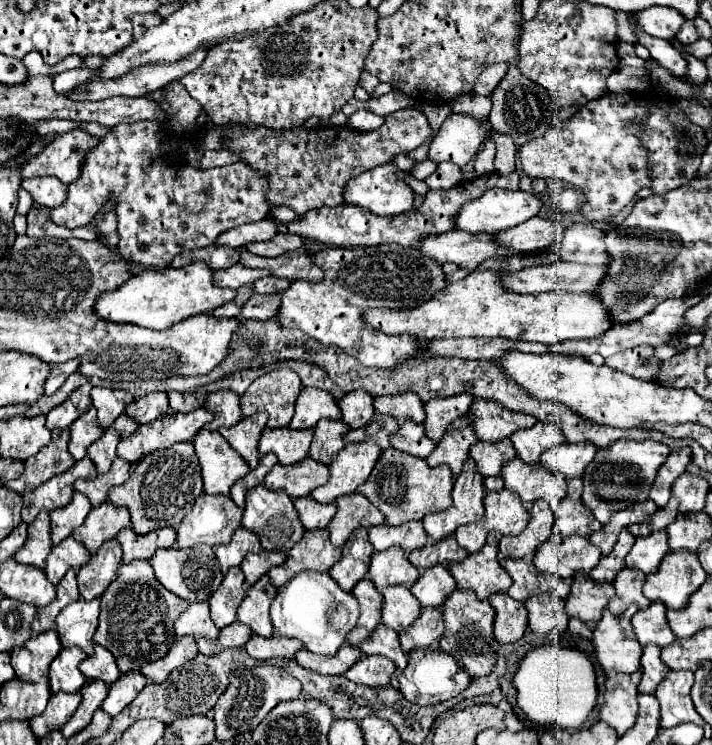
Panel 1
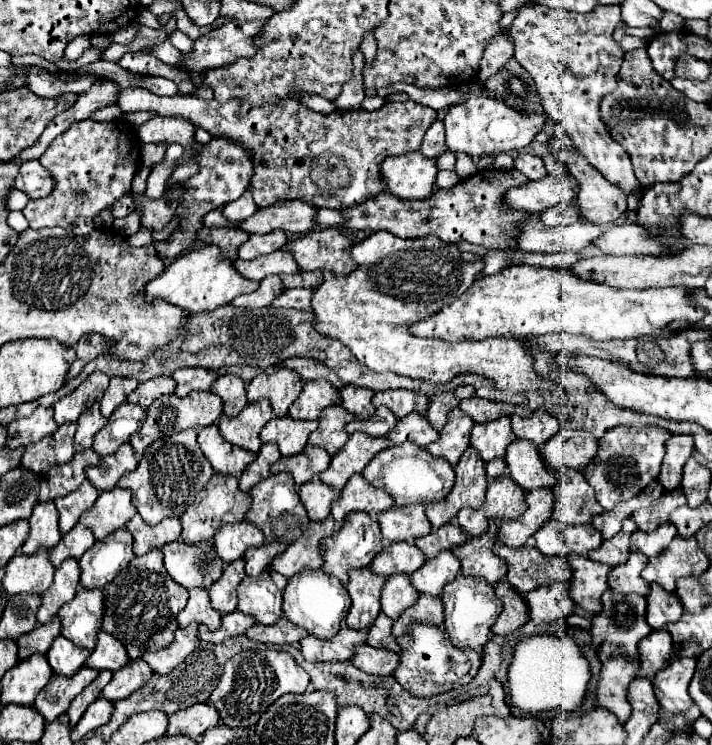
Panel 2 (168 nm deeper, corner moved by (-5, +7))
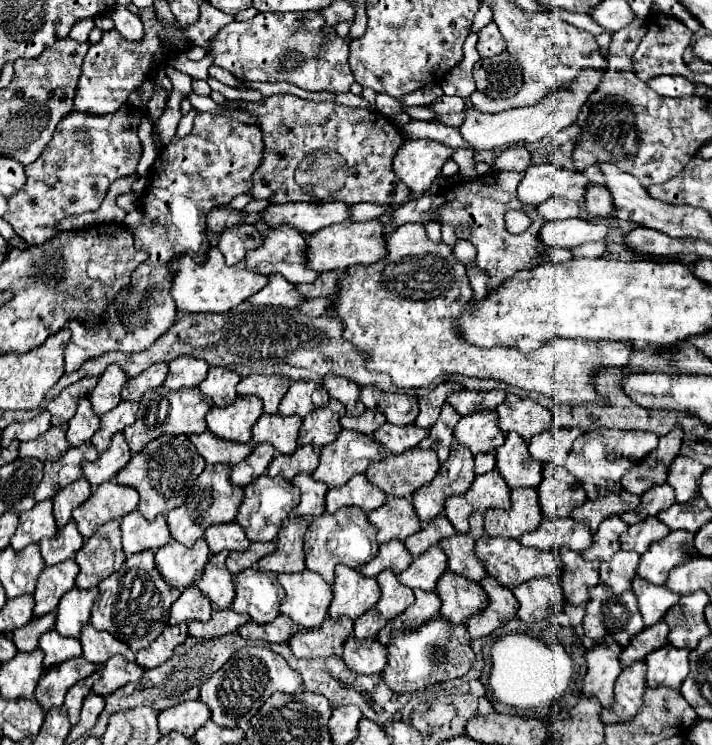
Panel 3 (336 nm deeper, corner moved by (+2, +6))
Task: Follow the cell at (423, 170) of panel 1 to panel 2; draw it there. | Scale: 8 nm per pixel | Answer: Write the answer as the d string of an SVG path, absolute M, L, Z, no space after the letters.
M446 151L442 153L440 157L436 157L436 163L438 163L438 169L446 169L446 171L454 171L454 165L456 165L456 155Z

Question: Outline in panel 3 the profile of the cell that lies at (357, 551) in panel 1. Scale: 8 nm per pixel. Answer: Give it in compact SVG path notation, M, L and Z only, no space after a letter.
M349 506L349 508L341 508L335 514L323 514L319 518L313 518L305 536L305 564L309 570L317 572L323 576L323 580L327 584L335 582L335 566L337 564L345 564L349 568L359 570L363 564L371 562L377 552L379 552L379 544L375 540L377 530L373 528L373 524L367 520L367 514L361 508Z

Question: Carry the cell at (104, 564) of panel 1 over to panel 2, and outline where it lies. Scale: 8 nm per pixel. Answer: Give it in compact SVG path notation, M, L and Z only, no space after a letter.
M118 529L104 541L96 541L80 559L80 585L84 589L102 589L110 583L120 569L132 561L132 535L130 531Z

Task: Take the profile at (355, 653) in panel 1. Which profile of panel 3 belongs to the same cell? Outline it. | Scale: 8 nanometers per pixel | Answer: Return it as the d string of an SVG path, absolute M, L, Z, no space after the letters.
M327 618L321 628L299 630L291 636L289 646L297 658L321 658L331 656L341 648L353 634L353 622L347 618Z

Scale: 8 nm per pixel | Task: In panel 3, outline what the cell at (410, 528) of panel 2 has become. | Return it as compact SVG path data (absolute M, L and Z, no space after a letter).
M389 498L385 506L367 514L371 524L377 528L377 542L405 540L407 536L421 530L421 520L415 514L413 504L407 498Z

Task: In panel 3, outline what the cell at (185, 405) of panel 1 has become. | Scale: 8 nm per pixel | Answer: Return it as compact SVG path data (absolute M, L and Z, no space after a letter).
M179 356L169 364L169 376L165 380L165 386L169 390L195 388L207 378L207 372L209 364L205 360L193 356Z

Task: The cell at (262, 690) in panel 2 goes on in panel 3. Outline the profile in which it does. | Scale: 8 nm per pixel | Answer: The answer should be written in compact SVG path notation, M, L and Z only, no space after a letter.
M247 646L235 652L223 668L219 668L203 686L201 686L201 700L211 710L211 720L223 728L235 728L241 722L249 722L263 702L273 692L287 692L293 694L301 686L301 676L289 668L289 664L269 648L261 646Z

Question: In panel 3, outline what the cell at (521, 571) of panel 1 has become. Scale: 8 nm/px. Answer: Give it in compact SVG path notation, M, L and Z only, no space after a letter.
M487 534L481 536L481 540L477 542L477 556L483 560L487 572L499 582L503 584L505 588L513 590L517 588L519 584L531 580L531 578L539 578L539 576L547 576L547 578L553 578L559 582L561 578L561 558L557 556L555 560L555 554L553 552L537 552L535 548L527 548L523 546L519 540L513 540L513 538L489 538Z

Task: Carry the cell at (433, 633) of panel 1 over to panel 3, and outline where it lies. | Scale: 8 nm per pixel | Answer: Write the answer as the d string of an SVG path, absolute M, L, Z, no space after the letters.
M415 590L415 602L405 612L401 612L393 620L389 620L387 626L379 632L377 640L381 644L387 644L389 642L389 636L391 636L391 630L415 628L419 624L425 624L427 620L439 616L439 608L441 608L441 600L439 600L439 596L435 592Z

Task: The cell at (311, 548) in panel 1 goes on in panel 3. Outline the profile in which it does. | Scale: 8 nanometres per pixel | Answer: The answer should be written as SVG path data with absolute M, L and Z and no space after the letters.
M289 516L283 522L277 550L271 556L259 560L261 572L303 572L305 570L305 552L303 552L303 536L309 528L309 520L301 516Z

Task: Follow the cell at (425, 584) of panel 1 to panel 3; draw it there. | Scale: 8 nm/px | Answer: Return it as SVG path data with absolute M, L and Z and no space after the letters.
M431 546L423 556L415 558L413 564L401 572L397 578L409 588L419 588L425 592L435 590L437 580L447 572L447 556L439 546Z

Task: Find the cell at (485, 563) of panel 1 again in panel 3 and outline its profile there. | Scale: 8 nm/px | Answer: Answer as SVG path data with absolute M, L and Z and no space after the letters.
M473 512L469 524L471 524L471 528L467 534L455 534L447 540L441 540L439 546L443 548L443 552L449 558L447 568L451 572L461 574L469 580L481 582L483 578L487 578L487 570L475 554L475 544L483 536L483 514Z

